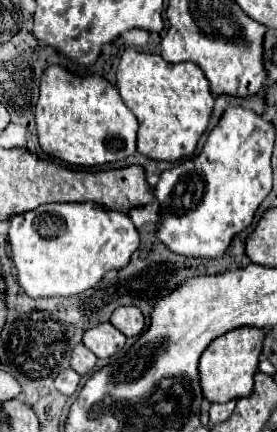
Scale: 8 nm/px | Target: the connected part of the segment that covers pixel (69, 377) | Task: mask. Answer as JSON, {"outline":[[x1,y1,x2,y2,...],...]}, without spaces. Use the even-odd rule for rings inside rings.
{"outline":[[68,368,68,370,62,370,58,376,56,376,56,388,66,394,66,396,72,396,76,390,78,390,78,382,80,382,80,376]]}

